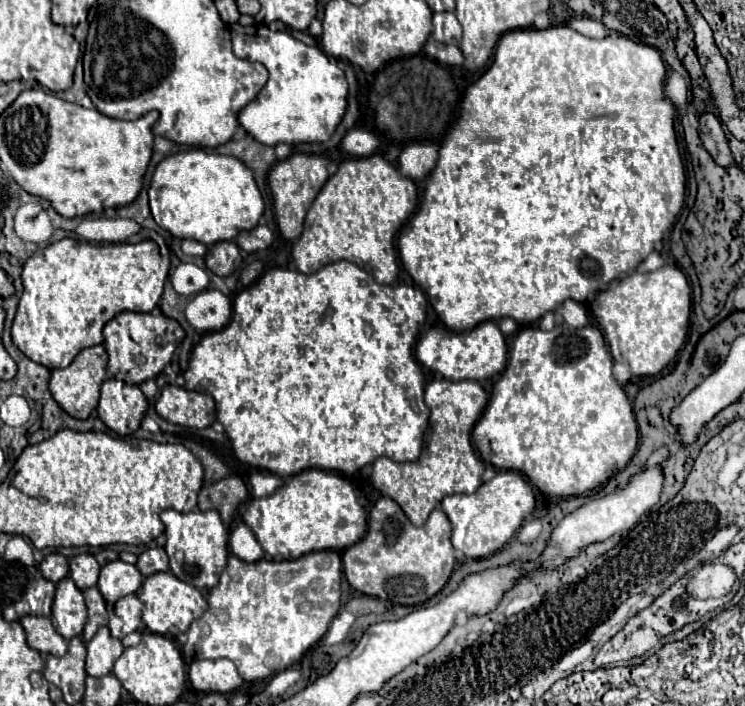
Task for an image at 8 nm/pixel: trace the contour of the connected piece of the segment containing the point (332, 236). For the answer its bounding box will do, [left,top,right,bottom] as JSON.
[293,155,417,285]

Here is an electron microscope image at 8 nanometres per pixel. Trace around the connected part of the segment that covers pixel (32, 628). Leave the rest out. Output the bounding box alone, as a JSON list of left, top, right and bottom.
[21,615,67,657]

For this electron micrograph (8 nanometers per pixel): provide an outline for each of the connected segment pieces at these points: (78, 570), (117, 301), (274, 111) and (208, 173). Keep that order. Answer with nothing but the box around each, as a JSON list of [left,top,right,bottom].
[[69,553,101,591],[11,239,170,369],[229,23,347,145],[149,149,265,245]]

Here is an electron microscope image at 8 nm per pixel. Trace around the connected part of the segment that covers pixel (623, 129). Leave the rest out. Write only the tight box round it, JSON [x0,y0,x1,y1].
[397,25,685,331]

